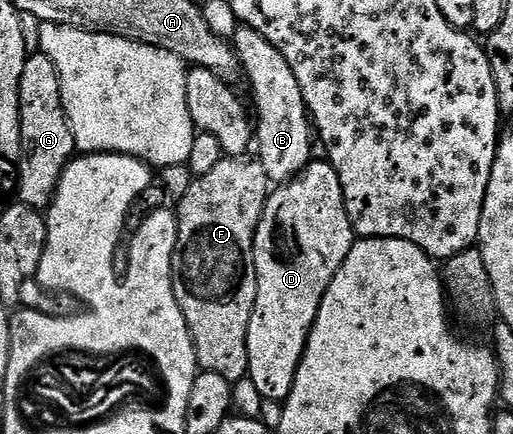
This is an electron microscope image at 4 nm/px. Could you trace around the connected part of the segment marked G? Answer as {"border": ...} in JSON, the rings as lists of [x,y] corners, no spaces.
{"border":[[[33,53],[26,58],[23,65],[23,77],[19,77],[19,105],[21,106],[21,166],[17,169],[16,198],[23,205],[38,209],[48,208],[53,202],[59,181],[73,158],[77,146],[75,137],[71,133],[71,125],[63,109],[63,97],[59,85],[59,73],[51,61],[51,57],[40,53]]]}

